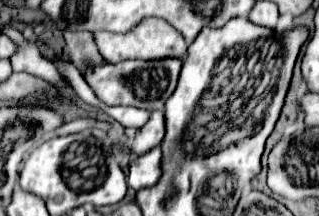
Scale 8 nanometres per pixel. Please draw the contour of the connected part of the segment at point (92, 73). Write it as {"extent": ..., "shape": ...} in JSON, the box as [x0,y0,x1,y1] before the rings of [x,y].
{"extent":[85,58,181,110],"shape":[[[165,58],[165,60],[123,60],[119,64],[105,64],[89,70],[85,74],[87,84],[95,90],[95,94],[109,106],[135,106],[143,110],[163,110],[167,98],[173,94],[177,86],[181,70],[181,60]]]}

